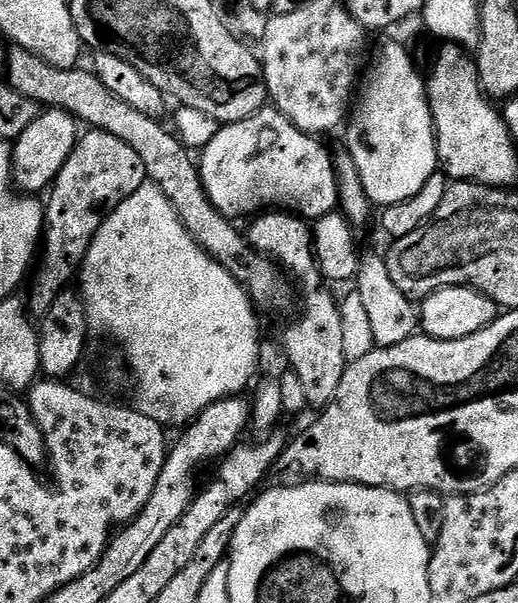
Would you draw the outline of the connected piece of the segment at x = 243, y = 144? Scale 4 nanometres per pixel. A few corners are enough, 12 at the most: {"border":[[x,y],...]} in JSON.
{"border":[[271,105],[223,124],[202,185],[233,221],[315,221],[340,201],[333,152]]}

